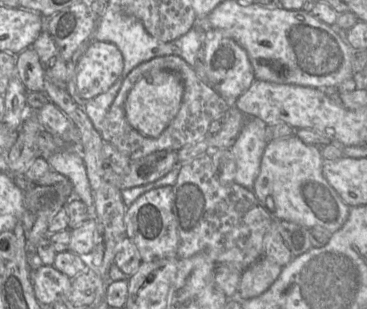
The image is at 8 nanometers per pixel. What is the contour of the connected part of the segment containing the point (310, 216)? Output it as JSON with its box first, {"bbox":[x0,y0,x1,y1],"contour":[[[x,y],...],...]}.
{"bbox":[253,134,350,233],"contour":[[[295,134],[276,139],[265,147],[253,192],[275,220],[285,220],[308,229],[323,227],[331,233],[348,219],[350,208],[325,179],[321,147],[302,142]]]}

